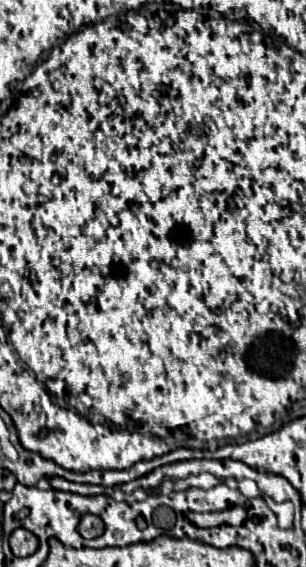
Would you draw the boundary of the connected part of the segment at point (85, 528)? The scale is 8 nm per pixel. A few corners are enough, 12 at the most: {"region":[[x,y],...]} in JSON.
{"region":[[86,514],[78,524],[84,538],[98,538],[104,524],[98,516]]}

